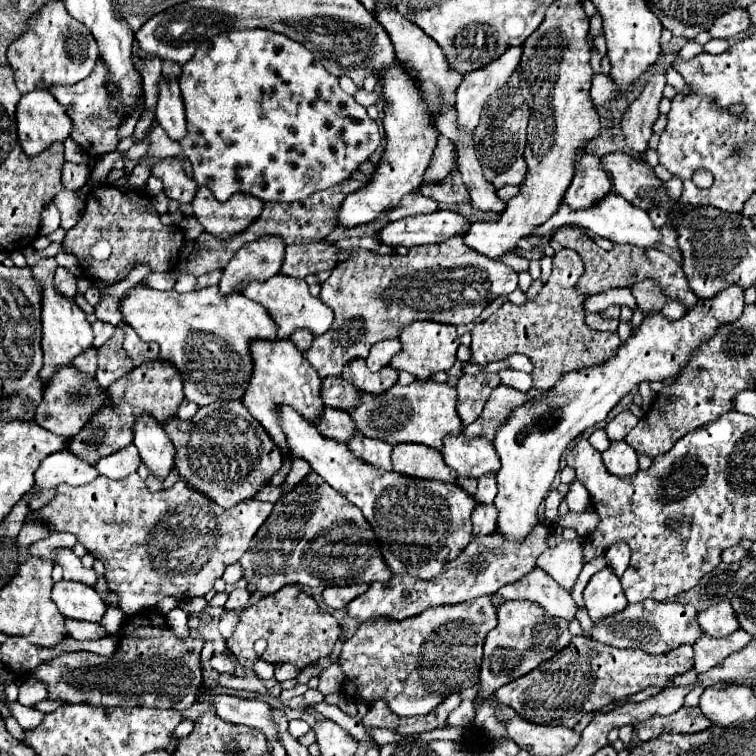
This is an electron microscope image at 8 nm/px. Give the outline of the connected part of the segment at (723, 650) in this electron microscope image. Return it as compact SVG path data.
M740 629L728 637L722 637L722 639L704 635L694 645L694 661L696 661L694 671L704 673L704 671L712 669L720 661L724 661L730 653L746 647L748 641L750 641L750 635L746 631L740 631Z

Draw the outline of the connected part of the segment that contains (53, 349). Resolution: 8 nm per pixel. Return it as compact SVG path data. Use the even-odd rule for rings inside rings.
M48 257L48 259L40 259L32 271L34 271L34 279L42 283L42 351L44 351L44 367L40 371L40 383L46 385L48 379L52 379L54 371L58 371L58 367L70 365L74 361L74 357L78 357L80 353L84 353L86 349L92 347L94 335L92 335L92 327L86 321L86 313L70 299L56 295L54 293L54 271L56 271L56 259Z

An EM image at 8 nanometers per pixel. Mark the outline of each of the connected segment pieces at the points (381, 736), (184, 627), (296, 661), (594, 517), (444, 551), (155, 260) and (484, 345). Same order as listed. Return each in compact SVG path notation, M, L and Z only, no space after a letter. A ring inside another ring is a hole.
M375 728L368 731L368 736L374 740L378 745L385 745L388 743L396 743L402 740L402 736L394 733L388 729Z
M172 609L168 615L166 615L166 621L168 621L168 627L172 627L174 635L178 639L186 639L190 635L190 627L188 627L188 617L182 609Z
M282 587L280 591L276 591L276 595L262 597L258 603L250 605L238 615L238 625L234 633L226 639L226 645L236 661L246 669L252 669L258 659L272 665L292 663L302 669L306 665L312 665L320 657L328 657L338 637L338 621L330 613L320 609L312 595L304 593L300 587ZM258 639L266 641L266 649L262 655L254 651L254 643Z
M586 509L584 513L568 513L564 519L558 519L558 523L562 525L562 527L572 527L572 529L576 529L578 531L578 535L582 535L582 537L586 537L586 535L590 535L594 529L596 529L596 525L598 525L598 513L594 511L594 509Z
M280 407L280 425L290 443L294 457L306 459L332 489L344 493L354 503L372 529L380 545L392 545L394 551L382 551L392 575L412 575L416 579L434 579L444 563L456 559L456 555L472 541L470 515L476 507L474 499L450 483L434 483L404 477L396 471L382 471L356 459L350 449L334 439L326 439L318 429L304 421L292 407Z
M100 185L86 201L82 219L64 237L64 251L76 255L84 275L92 281L104 281L114 285L124 281L136 265L148 265L150 271L172 271L178 265L178 253L184 243L184 233L172 225L162 225L160 215L154 209L146 193L128 191L122 193L118 187ZM96 239L106 239L112 245L112 255L106 261L94 261L90 257L90 245Z
M562 249L554 253L554 265L552 275L548 283L542 287L536 299L526 301L524 305L514 305L506 301L494 315L490 315L486 321L476 323L472 329L472 359L470 363L486 365L490 361L506 359L508 355L522 353L534 363L534 389L550 389L560 375L584 367L592 367L592 363L602 363L620 347L616 333L600 333L592 331L584 323L584 311L582 303L586 297L582 297L576 289L578 277L584 273L584 263L576 251Z

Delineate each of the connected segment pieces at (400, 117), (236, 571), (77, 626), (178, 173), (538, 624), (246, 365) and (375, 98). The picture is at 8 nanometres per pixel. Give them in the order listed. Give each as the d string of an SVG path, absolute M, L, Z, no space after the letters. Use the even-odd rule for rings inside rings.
M396 61L396 65L384 73L382 81L384 81L384 99L388 101L388 109L384 115L384 131L386 131L388 143L366 187L350 193L344 199L342 209L338 213L338 225L344 225L344 227L370 223L386 215L392 207L396 207L406 193L418 191L418 187L422 185L422 175L436 149L438 131L430 123L422 95L416 83L412 83L412 79L406 75L404 67Z
M234 563L234 565L226 567L226 571L224 571L224 575L222 575L222 579L224 579L226 583L230 583L230 585L238 583L238 581L240 581L240 577L242 577L242 567L240 567L238 563Z
M66 619L66 629L70 633L70 637L78 639L78 641L86 641L86 639L102 639L108 633L104 631L104 627L100 627L98 623L88 623L88 621L74 621L74 619Z
M170 157L170 159L162 159L154 165L152 169L152 175L154 177L160 177L164 181L164 193L170 197L170 199L176 199L180 201L182 205L184 203L192 203L194 195L196 195L196 189L198 185L184 175L182 171L182 165L178 159Z
M532 601L502 603L498 607L498 625L486 635L478 699L489 699L502 685L534 671L540 663L552 659L558 651L568 647L570 641L572 635L568 631L568 621L548 615L538 603ZM516 657L518 657L518 667L516 667Z
M132 287L130 295L120 303L120 311L124 321L134 327L138 337L146 343L160 345L160 359L174 365L184 381L184 397L194 401L198 407L216 403L216 401L242 401L244 391L248 387L248 379L252 377L252 355L250 343L254 339L276 341L276 323L270 319L268 311L260 305L244 297L242 293L220 295L218 287L206 287L190 293L176 291L154 291L146 287Z
M360 89L354 97L356 97L356 101L358 101L360 105L364 105L364 107L370 107L370 105L376 105L376 103L382 101L382 97L380 97L378 93L368 93L368 91L364 91L364 89Z

